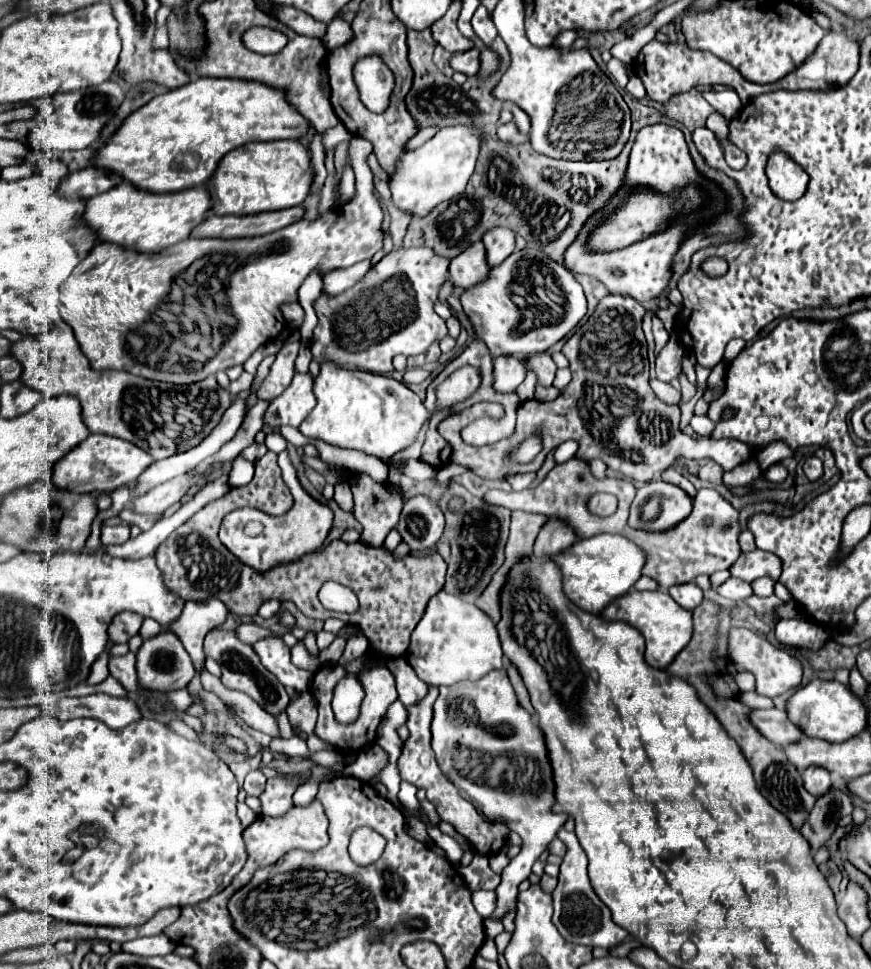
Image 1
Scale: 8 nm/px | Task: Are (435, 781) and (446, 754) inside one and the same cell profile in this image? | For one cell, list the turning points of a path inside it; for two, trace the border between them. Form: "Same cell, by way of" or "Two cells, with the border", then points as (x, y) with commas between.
Two cells, with the border (435, 701), (430, 731), (436, 761), (443, 774), (449, 779), (449, 782), (452, 782), (457, 787), (460, 795), (465, 800), (473, 804), (479, 814)

